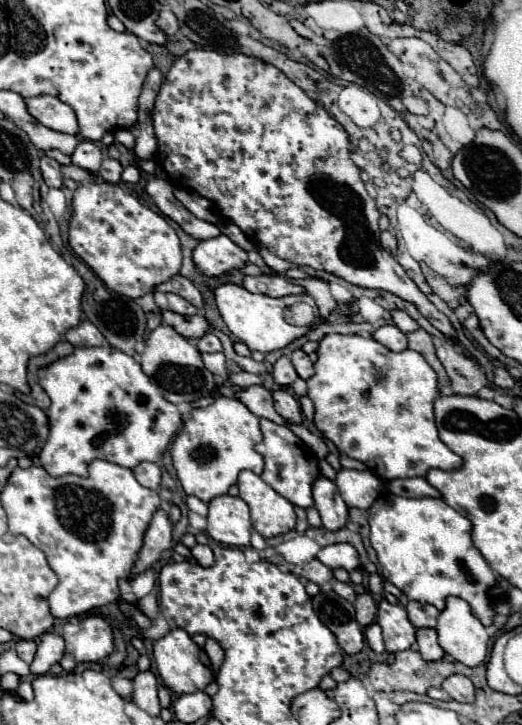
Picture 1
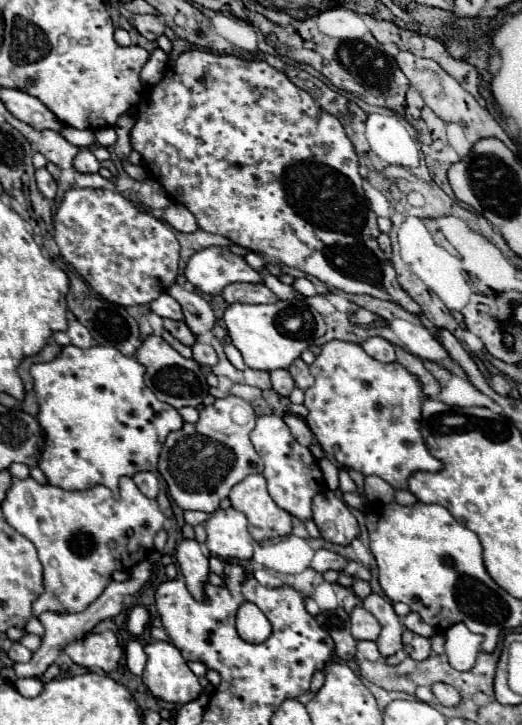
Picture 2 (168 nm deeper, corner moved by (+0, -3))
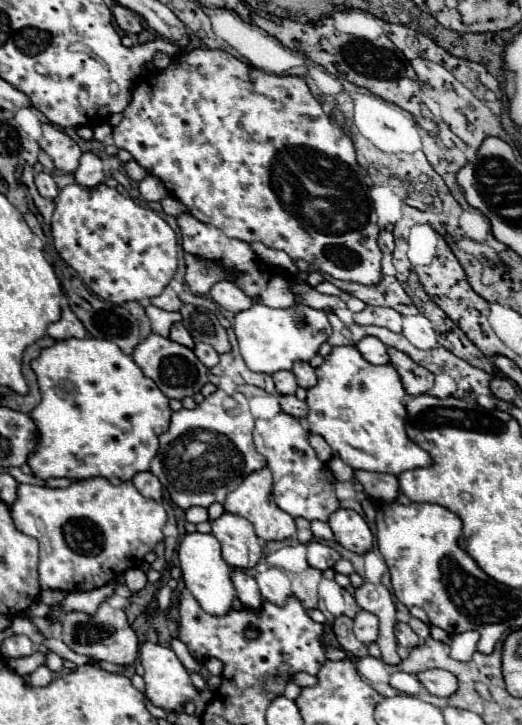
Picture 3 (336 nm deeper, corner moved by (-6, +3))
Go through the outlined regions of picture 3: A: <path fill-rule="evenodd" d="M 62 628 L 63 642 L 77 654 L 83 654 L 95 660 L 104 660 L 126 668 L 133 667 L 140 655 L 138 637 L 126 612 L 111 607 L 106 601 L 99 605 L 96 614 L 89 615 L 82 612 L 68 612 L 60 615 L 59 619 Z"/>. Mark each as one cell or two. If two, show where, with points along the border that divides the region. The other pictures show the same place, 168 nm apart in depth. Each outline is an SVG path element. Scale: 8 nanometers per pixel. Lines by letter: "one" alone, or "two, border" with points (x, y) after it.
A: one

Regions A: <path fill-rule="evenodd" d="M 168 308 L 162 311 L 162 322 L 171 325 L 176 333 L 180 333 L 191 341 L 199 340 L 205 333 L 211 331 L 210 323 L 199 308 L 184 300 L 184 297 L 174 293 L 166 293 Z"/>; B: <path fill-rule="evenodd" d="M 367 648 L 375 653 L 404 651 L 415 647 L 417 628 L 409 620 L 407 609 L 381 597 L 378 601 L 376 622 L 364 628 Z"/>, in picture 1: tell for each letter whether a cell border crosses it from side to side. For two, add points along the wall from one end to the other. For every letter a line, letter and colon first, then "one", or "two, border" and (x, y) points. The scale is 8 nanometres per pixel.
A: two, border (167, 308), (184, 315), (200, 313)
B: two, border (376, 621), (382, 633), (385, 649)

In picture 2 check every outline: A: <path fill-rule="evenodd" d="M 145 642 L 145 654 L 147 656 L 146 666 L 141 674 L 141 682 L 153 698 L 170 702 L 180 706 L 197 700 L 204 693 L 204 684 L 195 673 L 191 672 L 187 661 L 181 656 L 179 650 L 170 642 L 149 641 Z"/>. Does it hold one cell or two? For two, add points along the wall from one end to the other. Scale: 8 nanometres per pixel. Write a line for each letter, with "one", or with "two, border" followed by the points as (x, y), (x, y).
A: one

